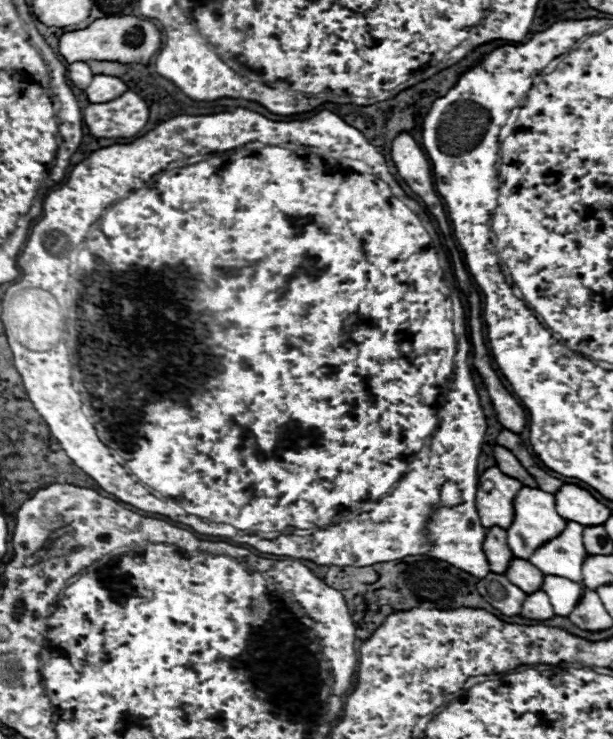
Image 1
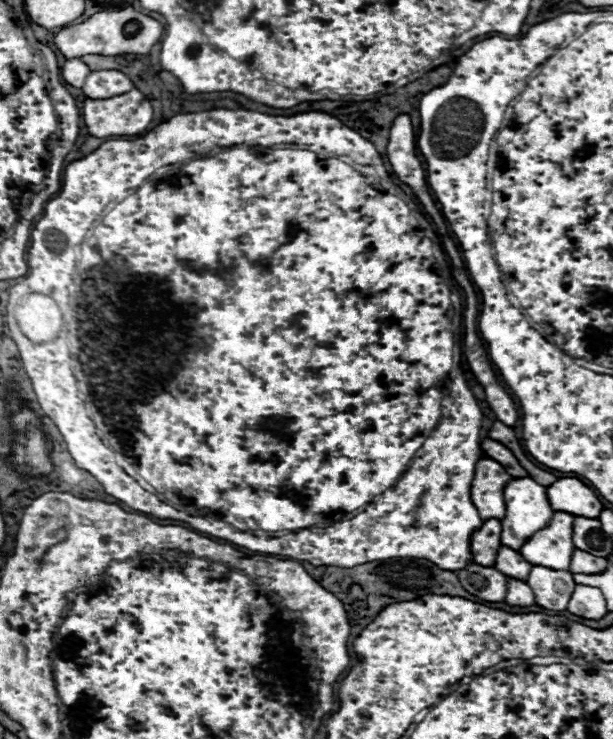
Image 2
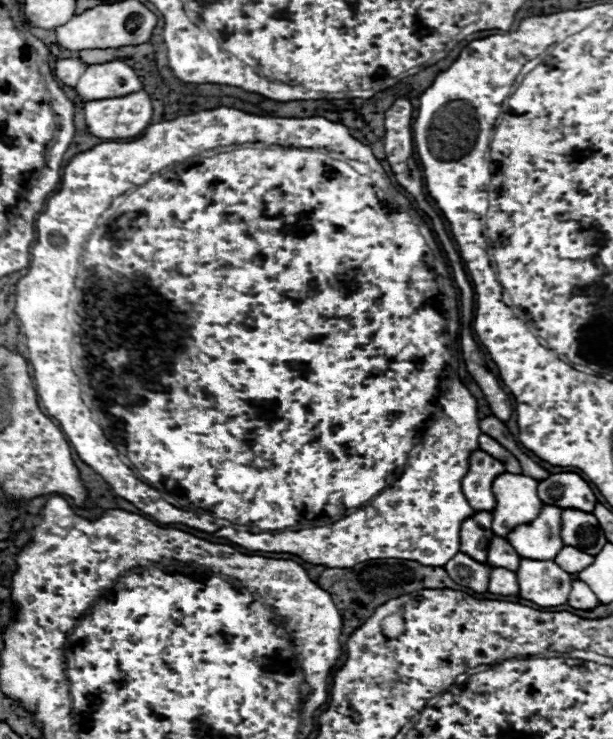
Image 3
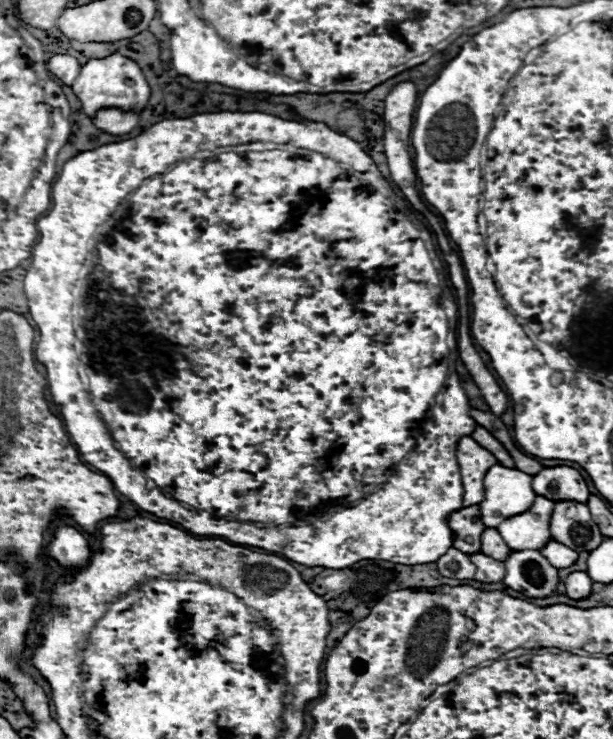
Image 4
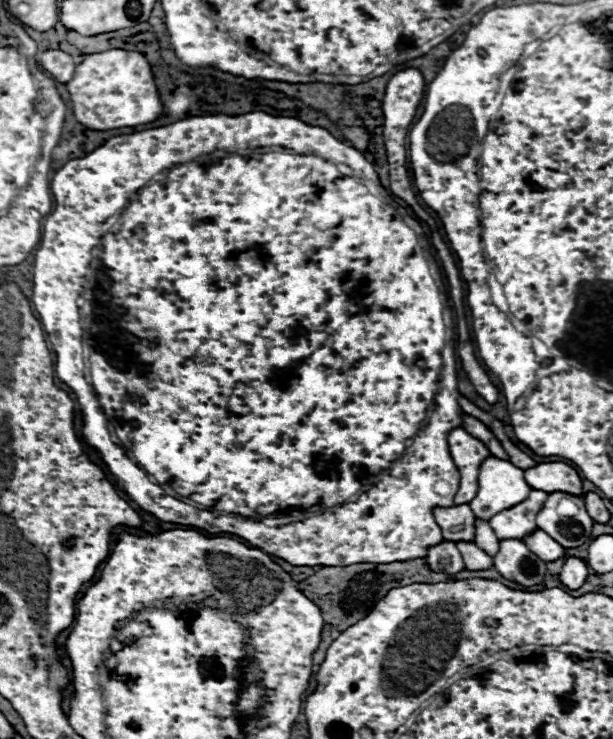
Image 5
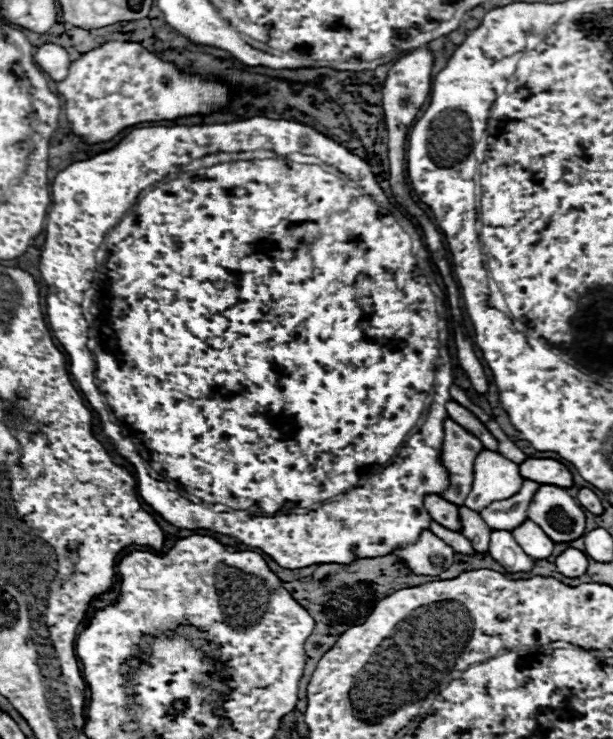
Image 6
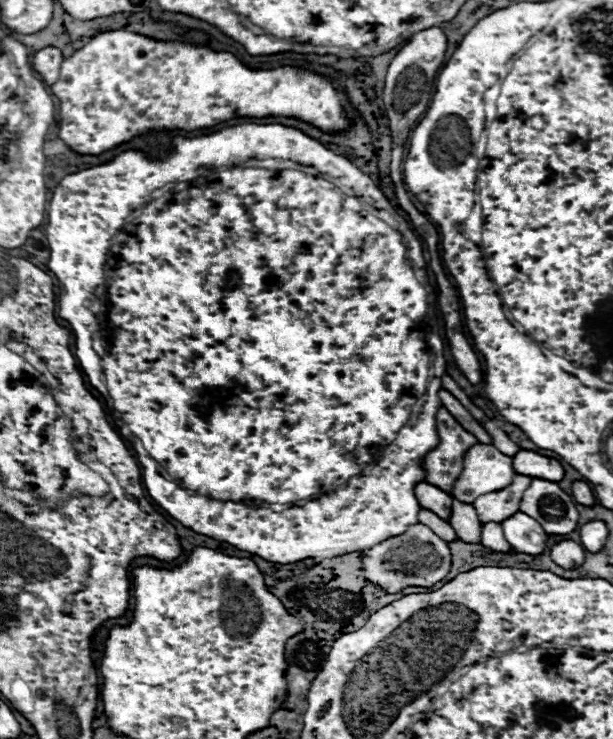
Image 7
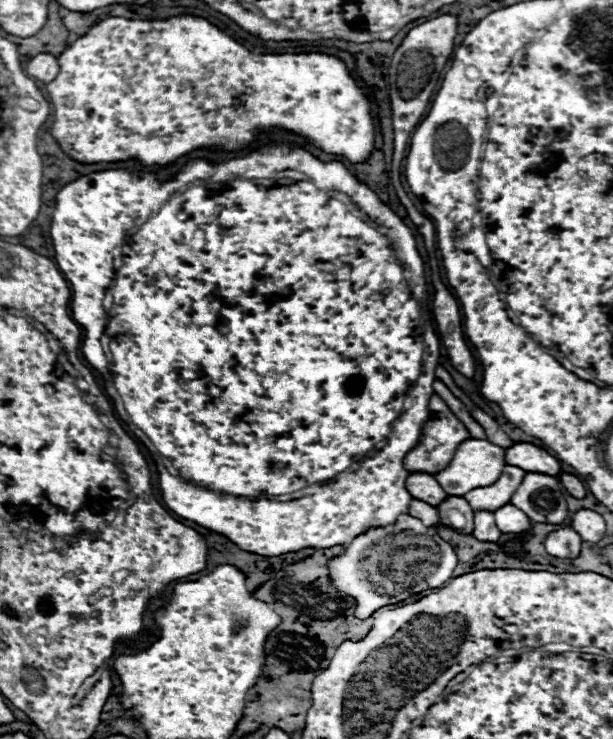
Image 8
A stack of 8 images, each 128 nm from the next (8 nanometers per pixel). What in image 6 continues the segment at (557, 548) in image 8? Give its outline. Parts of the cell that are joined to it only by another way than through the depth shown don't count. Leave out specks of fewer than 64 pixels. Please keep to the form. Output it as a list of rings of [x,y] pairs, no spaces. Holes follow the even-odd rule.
[[[568,548],[556,558],[556,568],[566,578],[578,578],[588,568],[588,556],[576,548]]]

